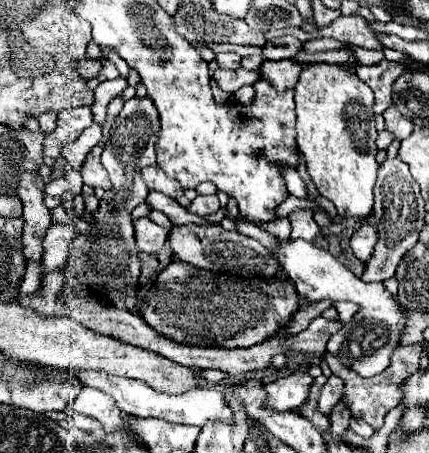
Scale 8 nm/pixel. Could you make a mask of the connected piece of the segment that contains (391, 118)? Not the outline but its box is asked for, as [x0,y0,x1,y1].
[383,105,413,139]

